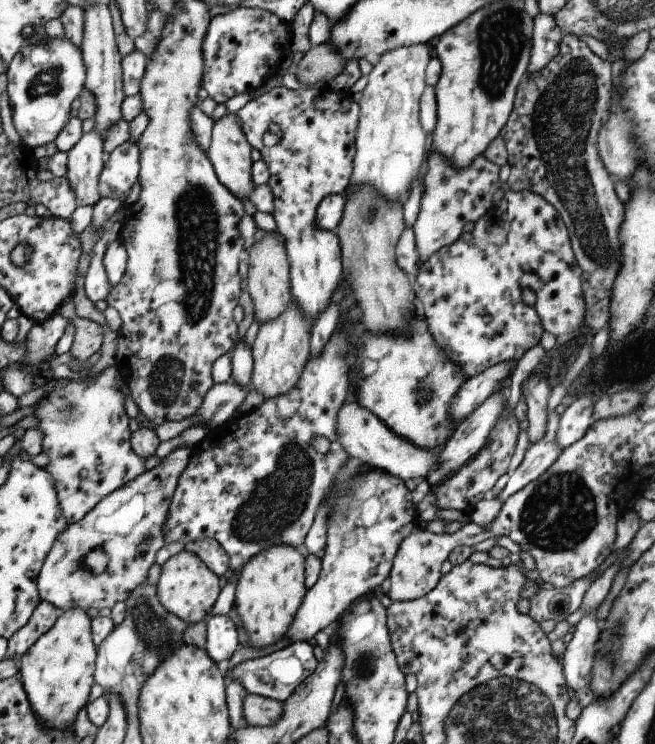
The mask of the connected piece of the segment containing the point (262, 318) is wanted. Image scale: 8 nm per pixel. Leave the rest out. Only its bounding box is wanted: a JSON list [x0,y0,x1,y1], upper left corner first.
[243,232,291,326]

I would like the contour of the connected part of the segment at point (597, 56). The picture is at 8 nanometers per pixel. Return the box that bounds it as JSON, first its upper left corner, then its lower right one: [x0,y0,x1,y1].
[498,34,624,331]

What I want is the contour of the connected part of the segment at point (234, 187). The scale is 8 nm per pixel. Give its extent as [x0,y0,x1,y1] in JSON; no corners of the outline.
[206,113,255,200]

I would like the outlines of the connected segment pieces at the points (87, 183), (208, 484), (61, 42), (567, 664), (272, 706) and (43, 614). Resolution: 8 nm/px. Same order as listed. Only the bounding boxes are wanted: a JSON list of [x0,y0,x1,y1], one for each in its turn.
[[64,129,103,207],[164,330,351,586],[7,38,85,150],[561,610,599,708],[241,693,283,727],[6,601,61,662]]

